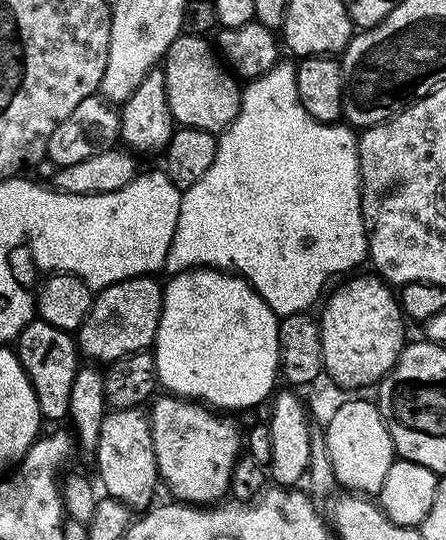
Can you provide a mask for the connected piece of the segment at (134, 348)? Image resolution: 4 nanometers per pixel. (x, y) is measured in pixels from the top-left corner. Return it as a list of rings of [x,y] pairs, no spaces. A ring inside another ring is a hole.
[[[153,275],[132,277],[96,290],[91,311],[75,333],[78,350],[90,362],[108,363],[123,355],[144,353],[152,346],[163,312],[163,285],[157,279]]]

